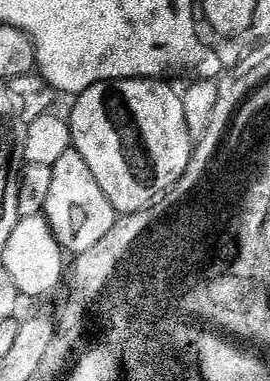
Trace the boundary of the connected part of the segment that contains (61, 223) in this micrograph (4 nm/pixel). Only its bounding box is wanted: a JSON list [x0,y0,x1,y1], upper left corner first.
[44,148,116,256]

